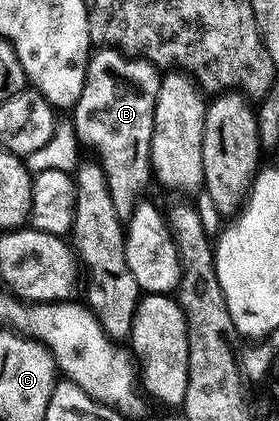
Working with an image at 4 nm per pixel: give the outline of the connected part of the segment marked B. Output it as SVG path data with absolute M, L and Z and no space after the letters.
M98 48L91 55L86 67L84 90L80 90L80 98L72 109L74 133L78 135L79 145L94 148L96 162L104 170L108 190L112 194L112 206L116 206L116 214L129 218L134 208L143 199L142 191L152 184L150 170L150 147L152 146L152 126L156 110L156 94L160 90L162 76L159 69L147 60L137 56L127 56L116 48Z

